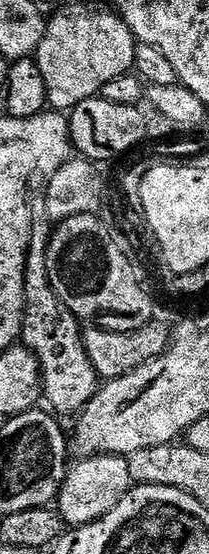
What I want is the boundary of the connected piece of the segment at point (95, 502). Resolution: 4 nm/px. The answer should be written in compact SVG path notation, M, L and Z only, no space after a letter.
M100 455L88 457L78 462L80 465L70 470L63 482L57 498L57 512L62 524L69 527L94 525L105 517L110 517L114 509L124 504L123 496L131 489L131 469L128 458Z

